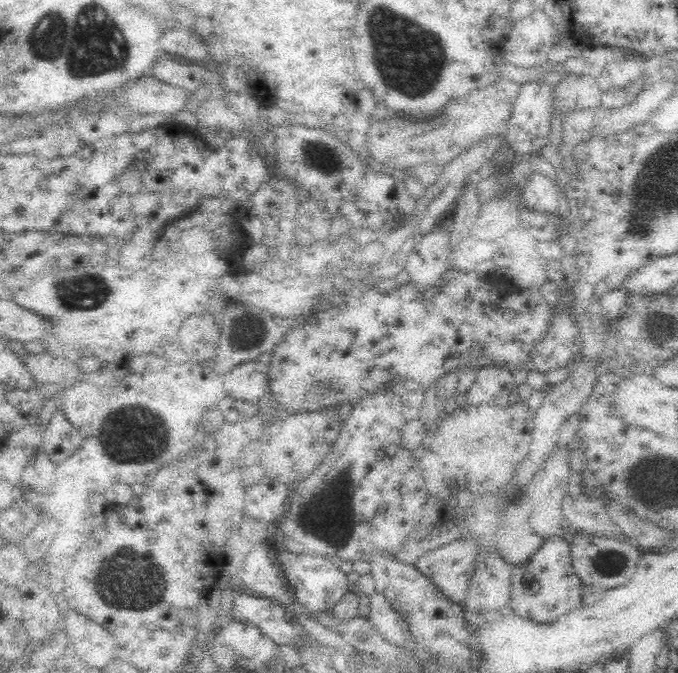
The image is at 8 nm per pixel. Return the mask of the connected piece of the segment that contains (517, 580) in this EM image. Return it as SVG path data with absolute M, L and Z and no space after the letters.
M555 535L542 545L530 559L514 566L511 574L510 599L505 611L536 621L555 621L558 616L571 608L582 605L589 598L589 592L582 584L571 566L569 545L565 535Z

